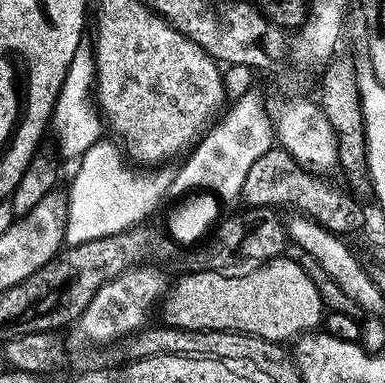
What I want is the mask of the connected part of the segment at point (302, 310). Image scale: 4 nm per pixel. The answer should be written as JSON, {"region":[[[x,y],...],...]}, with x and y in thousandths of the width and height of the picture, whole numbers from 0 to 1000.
{"region":[[[748,674],[704,676],[629,723],[491,705],[426,770],[423,841],[442,854],[517,864],[626,864],[730,901],[818,867],[847,830],[842,778],[777,681]]]}

